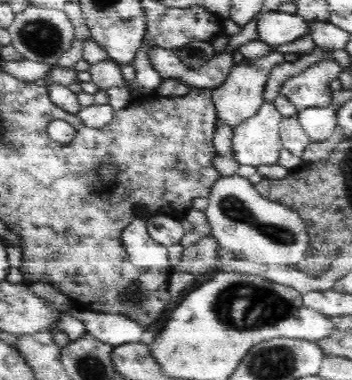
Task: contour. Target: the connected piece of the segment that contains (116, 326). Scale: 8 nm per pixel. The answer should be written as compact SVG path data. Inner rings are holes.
M72 308L69 315L82 321L87 332L103 343L113 347L121 344L137 343L143 339L147 326L118 313L81 311Z

